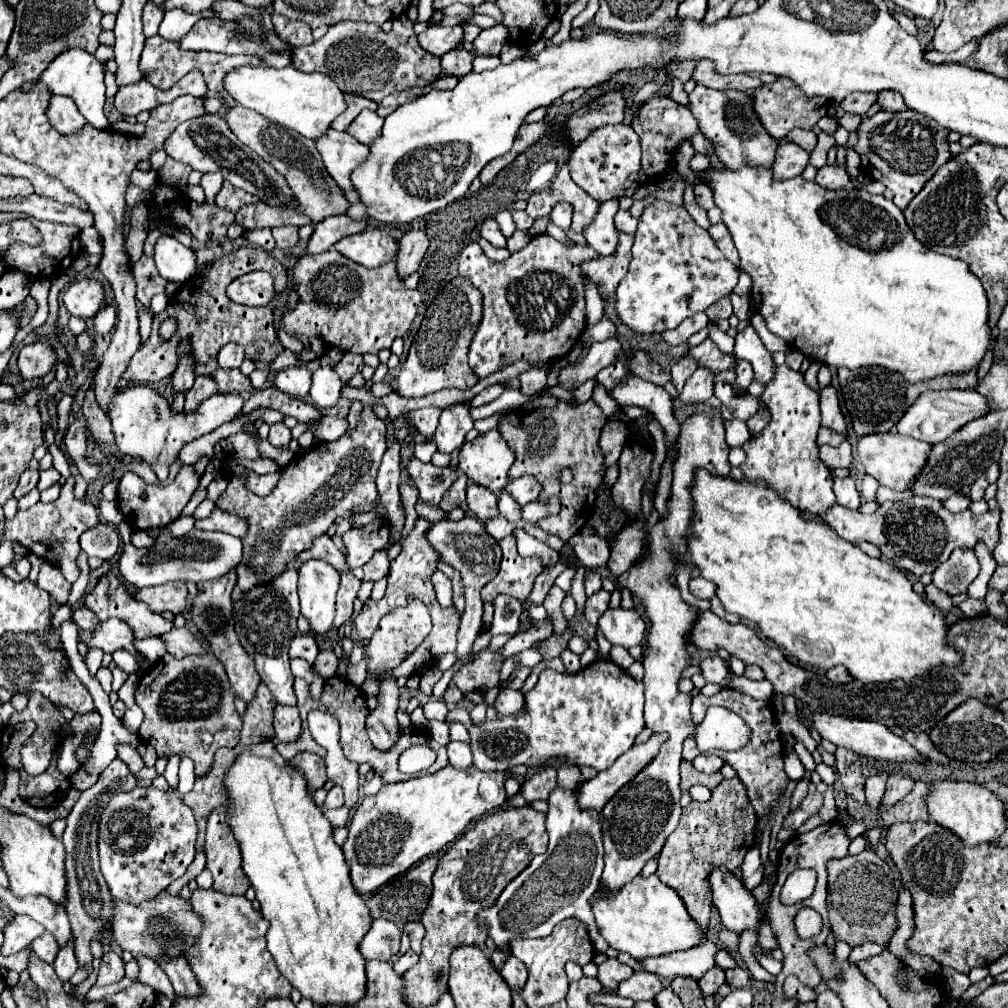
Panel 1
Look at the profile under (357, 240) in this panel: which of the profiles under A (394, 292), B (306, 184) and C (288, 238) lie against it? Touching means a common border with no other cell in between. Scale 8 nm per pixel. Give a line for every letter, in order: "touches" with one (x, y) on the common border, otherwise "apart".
A: touches (360, 263)
B: apart
C: apart

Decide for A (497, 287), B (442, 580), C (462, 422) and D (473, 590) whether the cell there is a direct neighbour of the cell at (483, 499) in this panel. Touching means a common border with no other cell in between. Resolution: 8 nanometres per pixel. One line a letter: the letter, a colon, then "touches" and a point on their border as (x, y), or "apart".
A: apart
B: apart
C: apart
D: touches (476, 517)

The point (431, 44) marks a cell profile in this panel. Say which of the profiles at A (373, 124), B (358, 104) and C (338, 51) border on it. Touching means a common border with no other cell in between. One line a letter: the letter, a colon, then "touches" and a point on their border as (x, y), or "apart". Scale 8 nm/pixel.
A: apart
B: apart
C: touches (424, 49)

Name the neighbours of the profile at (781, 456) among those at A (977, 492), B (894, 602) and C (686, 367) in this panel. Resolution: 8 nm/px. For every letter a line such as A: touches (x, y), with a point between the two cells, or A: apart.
A: apart
B: touches (775, 491)
C: apart

